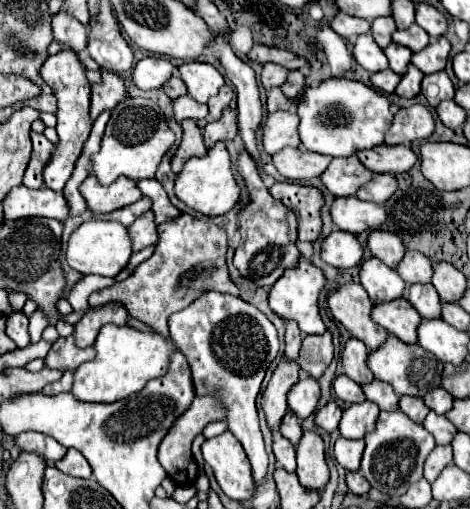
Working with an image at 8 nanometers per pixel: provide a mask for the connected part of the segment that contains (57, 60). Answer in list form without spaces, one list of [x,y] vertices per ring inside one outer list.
[[[68,49],[60,51],[56,55],[50,55],[40,73],[42,73],[42,79],[52,87],[52,91],[58,99],[58,113],[56,113],[58,125],[56,125],[56,131],[58,131],[58,137],[60,137],[60,143],[56,145],[52,161],[44,169],[44,183],[52,191],[56,191],[56,189],[62,191],[68,177],[72,175],[76,157],[80,157],[82,147],[84,147],[84,143],[90,135],[90,127],[92,127],[92,121],[90,121],[90,115],[88,115],[88,109],[90,109],[90,83],[86,79],[86,67],[78,59],[78,55],[68,51]]]

